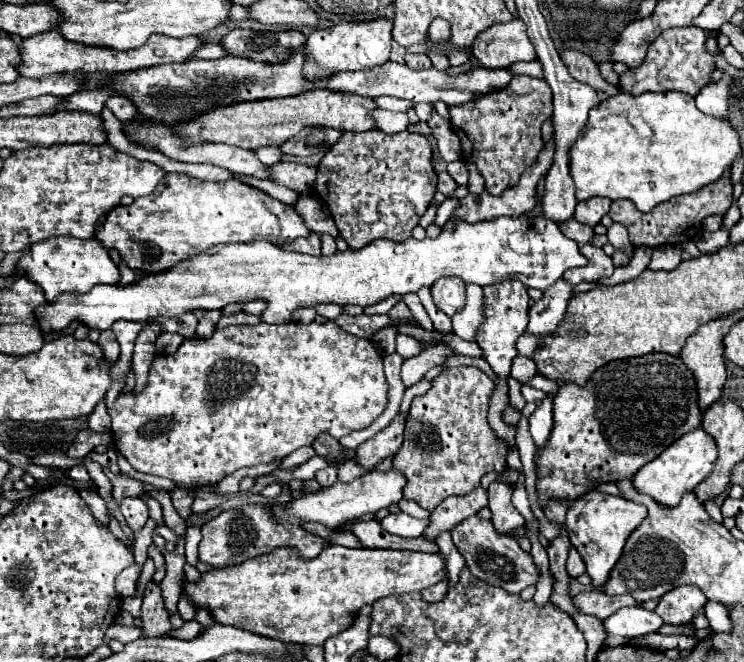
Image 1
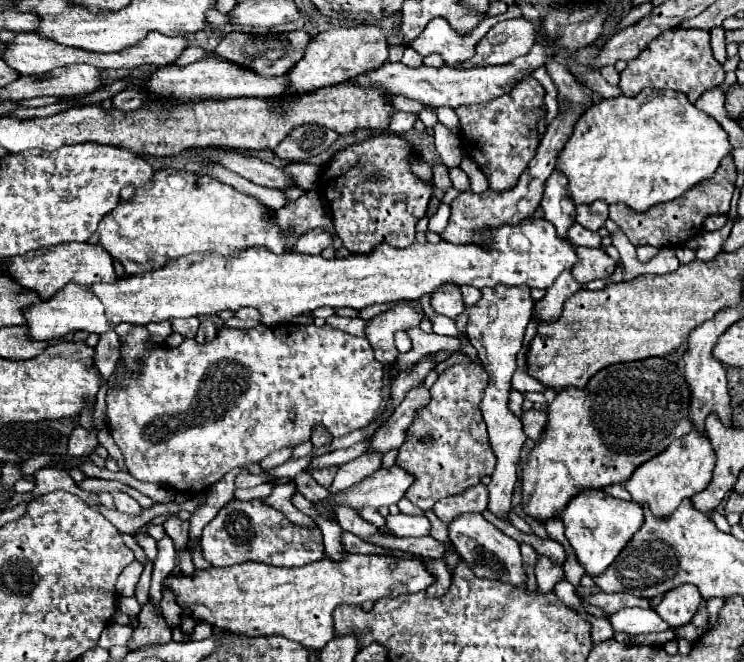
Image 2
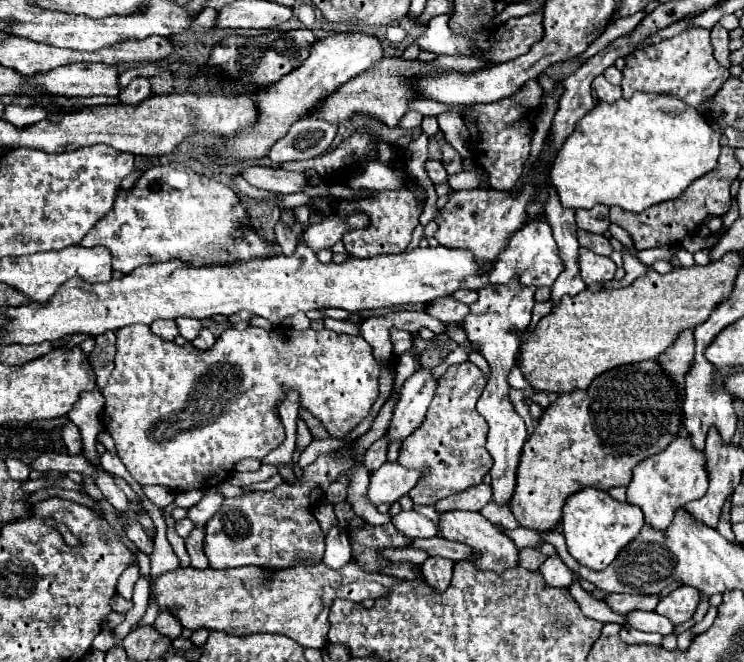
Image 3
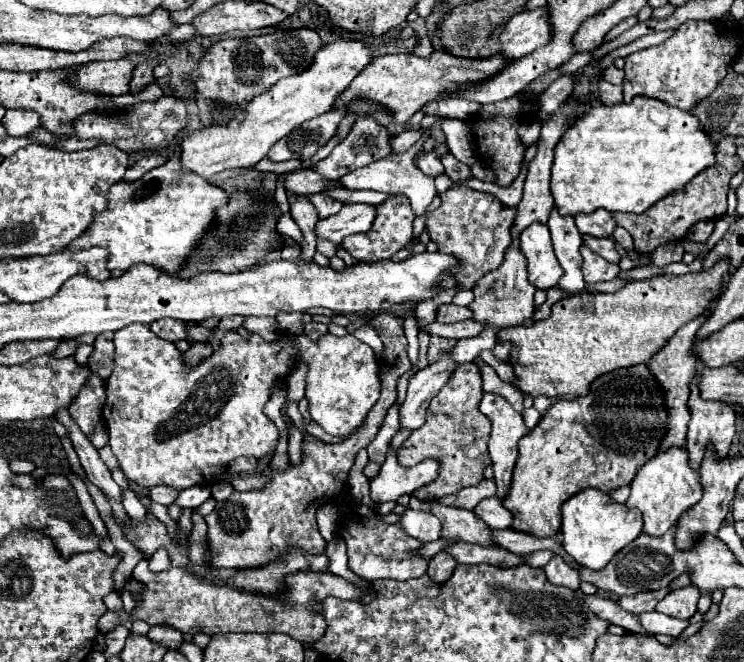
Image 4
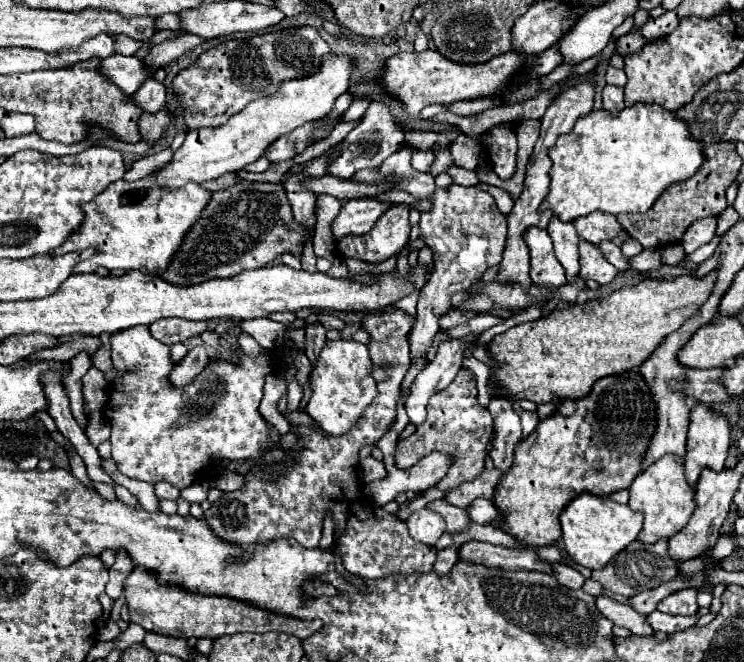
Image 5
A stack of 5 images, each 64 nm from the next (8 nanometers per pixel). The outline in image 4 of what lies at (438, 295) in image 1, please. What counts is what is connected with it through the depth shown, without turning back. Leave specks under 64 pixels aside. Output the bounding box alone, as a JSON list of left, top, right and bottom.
[436,304,472,324]

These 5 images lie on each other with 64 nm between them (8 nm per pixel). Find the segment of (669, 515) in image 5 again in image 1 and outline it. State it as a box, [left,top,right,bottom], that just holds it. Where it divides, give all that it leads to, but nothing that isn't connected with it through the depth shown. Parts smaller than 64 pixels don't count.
[632,428,716,508]

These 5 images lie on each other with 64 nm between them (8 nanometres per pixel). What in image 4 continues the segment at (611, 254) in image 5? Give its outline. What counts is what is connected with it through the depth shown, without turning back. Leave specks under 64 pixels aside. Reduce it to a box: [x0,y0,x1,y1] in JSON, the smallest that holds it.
[584,236,620,264]

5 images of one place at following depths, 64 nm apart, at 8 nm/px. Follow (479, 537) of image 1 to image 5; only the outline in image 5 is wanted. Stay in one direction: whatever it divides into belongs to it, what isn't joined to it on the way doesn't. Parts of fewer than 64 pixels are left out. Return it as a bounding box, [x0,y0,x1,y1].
[428,500,470,532]

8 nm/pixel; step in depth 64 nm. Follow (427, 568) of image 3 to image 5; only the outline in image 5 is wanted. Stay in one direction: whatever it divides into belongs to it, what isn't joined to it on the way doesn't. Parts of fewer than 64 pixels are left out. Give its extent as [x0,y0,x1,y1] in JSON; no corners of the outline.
[434,546,460,576]

